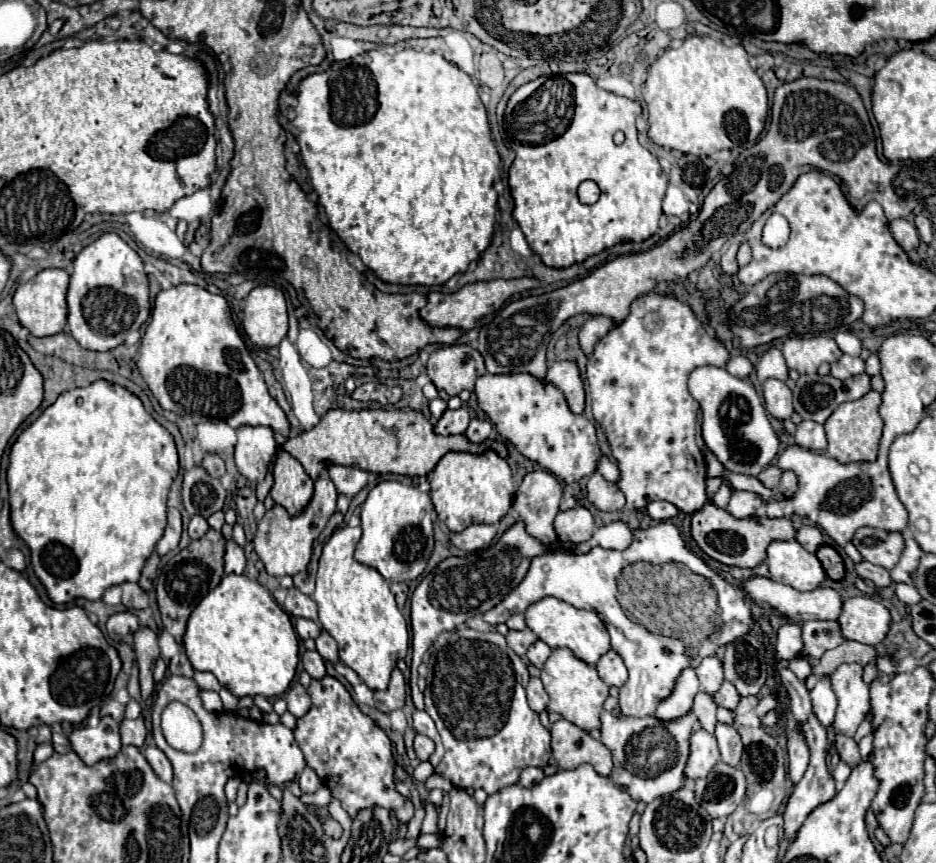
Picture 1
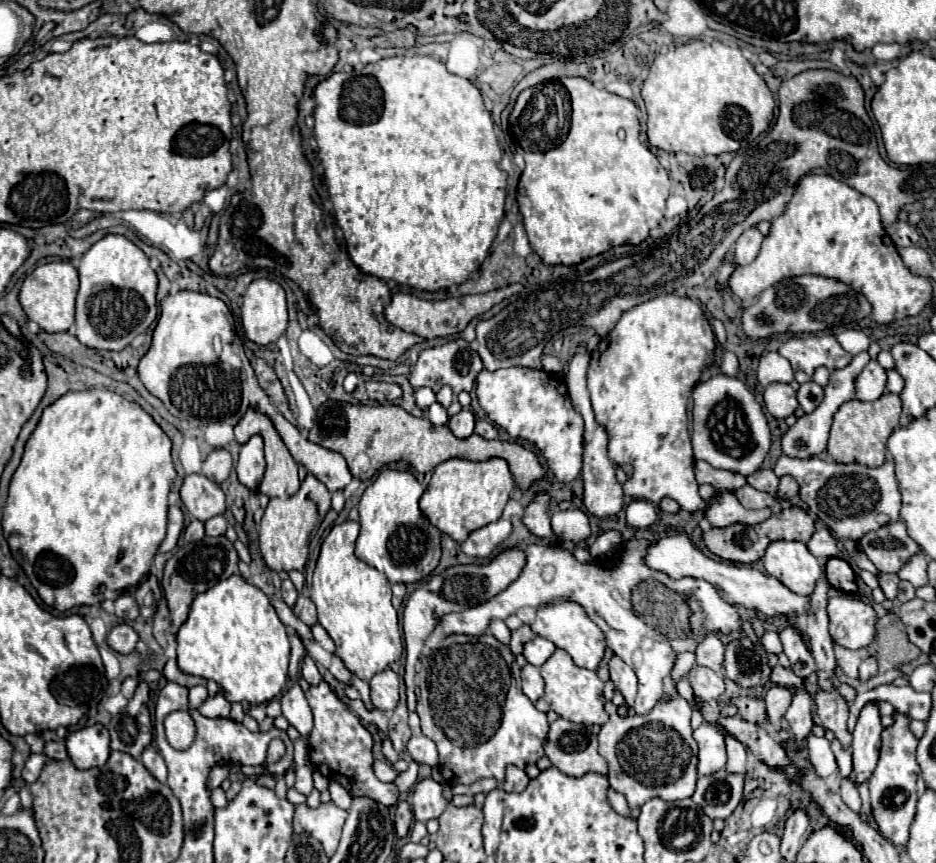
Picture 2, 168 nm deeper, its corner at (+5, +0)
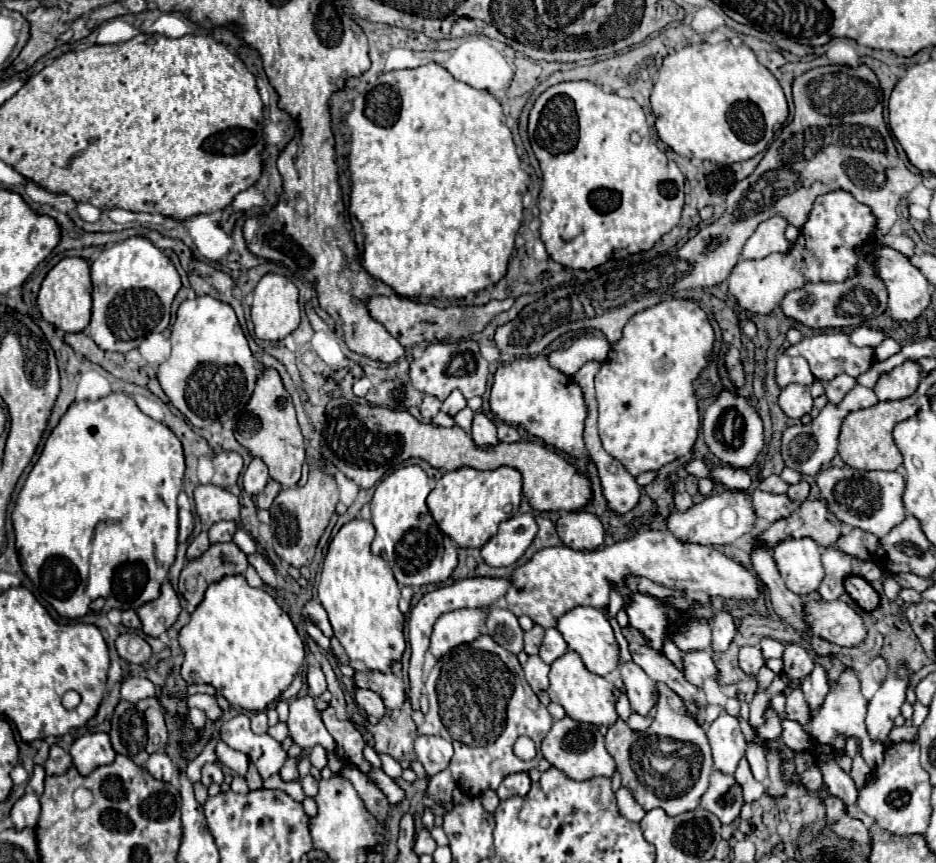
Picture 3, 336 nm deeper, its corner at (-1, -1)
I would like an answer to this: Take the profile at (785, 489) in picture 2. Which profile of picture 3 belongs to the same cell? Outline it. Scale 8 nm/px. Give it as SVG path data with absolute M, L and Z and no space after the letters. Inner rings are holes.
M801 480L799 484L793 484L793 486L789 486L789 490L787 490L787 496L789 496L793 502L801 504L801 502L805 502L805 500L807 500L807 496L809 496L809 490L811 490L811 486L809 486L805 480Z

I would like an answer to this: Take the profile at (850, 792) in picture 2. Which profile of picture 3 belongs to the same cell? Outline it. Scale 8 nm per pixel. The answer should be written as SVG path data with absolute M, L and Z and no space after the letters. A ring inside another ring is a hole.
M835 760L819 762L819 766L823 774L823 786L827 788L827 792L831 792L831 796L841 798L845 804L855 804L859 790L855 788L851 776L845 774Z

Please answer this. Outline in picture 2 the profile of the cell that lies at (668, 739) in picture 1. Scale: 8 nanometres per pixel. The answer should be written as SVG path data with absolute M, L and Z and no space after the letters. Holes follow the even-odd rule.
M683 697L659 701L647 715L621 717L613 703L604 705L609 719L599 731L599 753L609 763L609 785L625 795L629 807L641 807L649 799L687 799L697 781L697 743L691 737L691 705Z

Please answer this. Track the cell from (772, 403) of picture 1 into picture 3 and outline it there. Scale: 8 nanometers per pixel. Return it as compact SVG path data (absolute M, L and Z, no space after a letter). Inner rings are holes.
M789 384L787 388L781 390L779 396L779 406L789 418L801 418L811 412L813 408L813 396L811 396L811 386L803 384Z

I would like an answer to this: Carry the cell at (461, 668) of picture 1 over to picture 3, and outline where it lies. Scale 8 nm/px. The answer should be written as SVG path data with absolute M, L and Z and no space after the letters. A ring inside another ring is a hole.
M481 634L473 642L461 644L445 654L435 663L427 678L425 689L429 709L425 722L417 728L417 734L449 736L453 740L455 754L449 768L457 786L467 796L495 790L505 776L537 768L541 754L523 762L513 754L513 744L519 736L529 736L539 748L541 740L553 726L553 718L525 682L523 668L515 654L501 648L489 634Z

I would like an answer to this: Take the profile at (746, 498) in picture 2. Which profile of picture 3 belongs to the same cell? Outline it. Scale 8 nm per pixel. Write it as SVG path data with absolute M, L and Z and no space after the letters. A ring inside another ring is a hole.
M755 490L753 508L763 522L777 522L781 518L791 516L793 502L787 498L787 494L769 494L769 492Z

